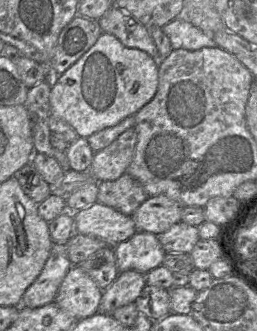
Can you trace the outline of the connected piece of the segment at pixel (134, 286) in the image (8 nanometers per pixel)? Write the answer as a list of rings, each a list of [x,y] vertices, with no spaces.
[[[135,270],[119,273],[115,281],[103,290],[99,312],[112,315],[117,308],[135,303],[145,286],[145,274]]]

